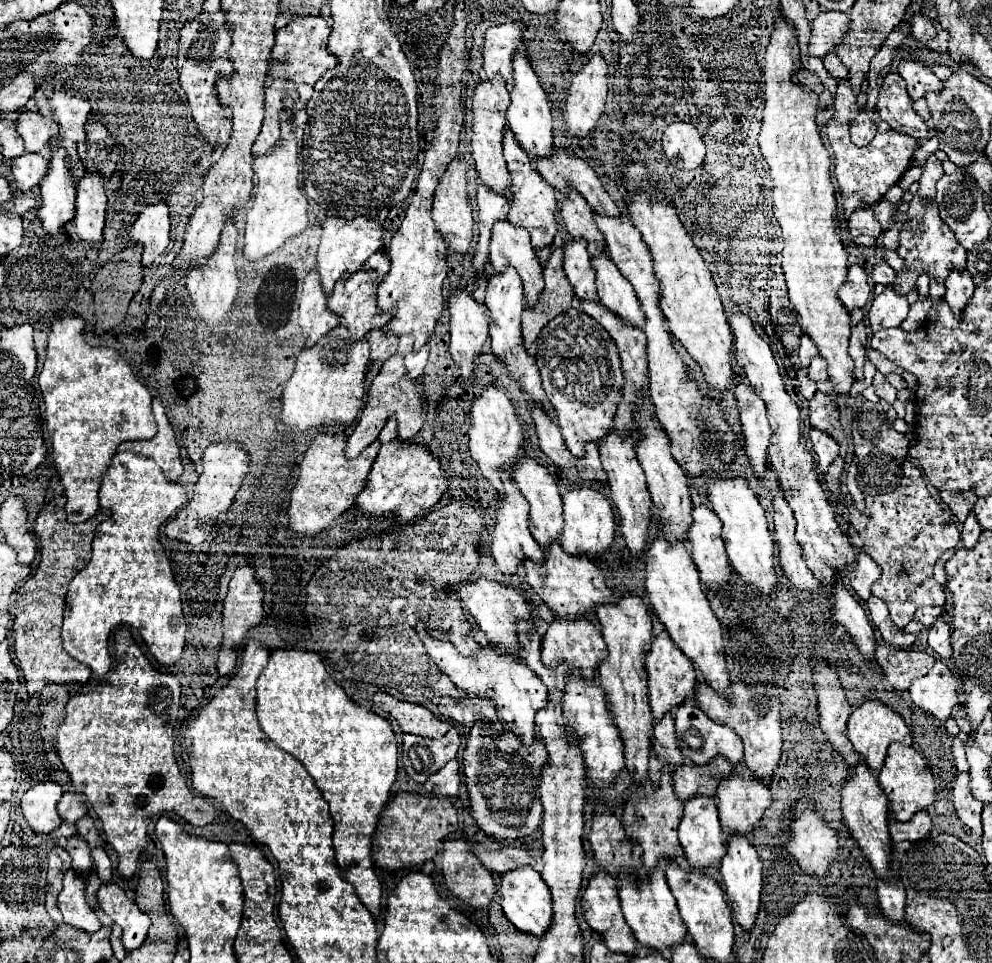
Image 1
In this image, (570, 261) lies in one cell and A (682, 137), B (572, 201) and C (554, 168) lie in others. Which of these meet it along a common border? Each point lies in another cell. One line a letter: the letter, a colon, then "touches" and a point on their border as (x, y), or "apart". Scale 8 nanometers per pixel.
A: apart
B: touches (585, 243)
C: apart

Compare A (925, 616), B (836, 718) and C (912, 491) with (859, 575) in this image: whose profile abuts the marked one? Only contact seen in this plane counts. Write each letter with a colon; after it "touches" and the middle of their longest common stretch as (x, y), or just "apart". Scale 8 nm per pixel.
A: apart
B: apart
C: touches (879, 567)

